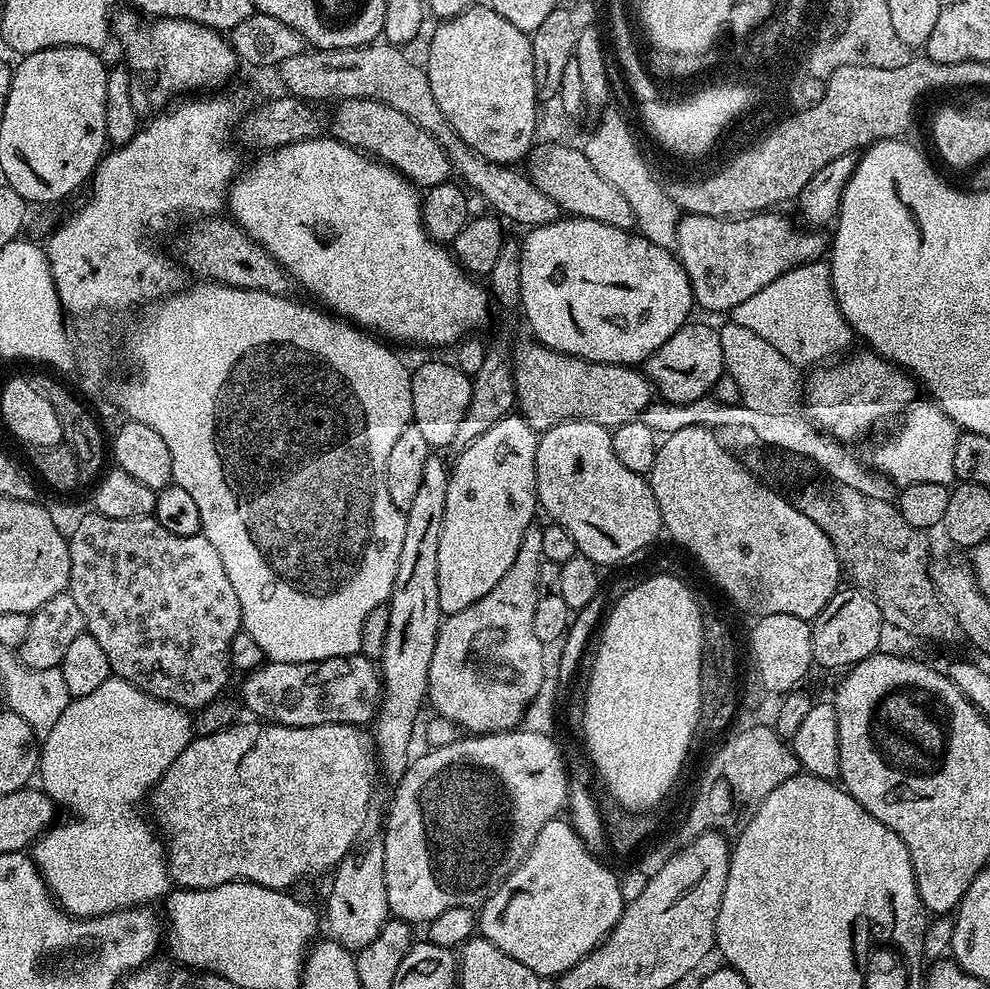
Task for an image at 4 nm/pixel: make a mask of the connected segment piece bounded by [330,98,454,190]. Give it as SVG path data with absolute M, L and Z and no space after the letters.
M366 98L342 100L333 108L336 109L332 112L332 120L330 116L330 132L335 139L389 164L395 172L401 172L421 189L449 183L454 171L446 150L442 150L440 143L429 132L422 130L418 122L410 122L402 110L394 110L394 106L386 102Z

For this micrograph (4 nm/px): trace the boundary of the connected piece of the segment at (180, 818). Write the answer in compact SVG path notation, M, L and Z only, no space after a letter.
M237 722L231 728L222 730L218 734L197 735L196 740L189 739L185 743L182 754L178 754L178 758L170 762L170 766L164 771L162 778L150 793L153 816L151 819L166 845L168 874L171 883L177 889L213 888L235 880L245 880L251 884L277 890L291 889L293 887L291 884L296 884L307 876L320 876L323 872L331 873L336 865L342 862L344 855L356 845L357 840L360 839L360 833L369 823L368 811L372 808L372 787L376 784L376 772L378 776L378 761L374 755L371 739L365 733L363 736L360 733L363 731L357 725L327 724L313 728L291 728L271 722L252 723L256 724Z

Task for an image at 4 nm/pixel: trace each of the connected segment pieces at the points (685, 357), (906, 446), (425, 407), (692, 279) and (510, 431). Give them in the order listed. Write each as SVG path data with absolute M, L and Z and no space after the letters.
M689 323L680 328L658 350L648 357L642 371L661 401L669 404L686 404L709 395L718 378L725 375L720 333L708 324Z
M916 402L903 413L904 421L893 436L888 436L872 452L871 467L886 475L896 486L905 488L918 482L951 485L956 480L954 446L958 446L961 429L935 402Z
M428 360L425 364L420 364L417 368L413 367L411 369L412 373L412 423L418 426L418 431L426 437L426 442L428 443L429 449L432 450L444 450L444 448L449 444L449 446L455 445L456 435L458 434L458 426L462 423L462 418L466 418L466 410L470 406L470 394L472 393L472 376L469 373L464 373L462 369L455 368L452 364L447 364L444 360Z
M765 210L757 212L750 216L741 216L739 218L725 218L723 216L703 216L697 212L681 215L677 222L677 248L674 251L678 257L681 266L686 270L688 281L692 287L692 298L697 305L700 304L708 312L724 312L731 313L734 306L738 306L738 302L746 302L746 298L754 298L754 294L758 294L758 290L762 290L762 286L770 286L770 282L774 282L774 278L778 278L782 274L786 274L791 268L796 268L799 264L809 264L811 260L821 259L826 252L826 236L820 230L803 230L799 232L790 221L784 216L779 216L779 211Z
M509 414L494 422L486 434L470 442L451 465L446 490L446 518L442 522L442 538L438 538L438 602L444 616L474 606L478 598L486 598L502 574L510 570L510 562L518 555L526 530L538 516L536 498L536 441L538 433L519 414Z

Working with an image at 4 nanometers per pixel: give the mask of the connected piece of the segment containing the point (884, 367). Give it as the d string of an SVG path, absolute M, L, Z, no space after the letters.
M871 350L863 351L853 351L847 357L848 364L832 362L817 367L813 371L816 373L806 380L808 420L821 431L843 442L862 439L879 420L890 419L892 412L903 413L917 399L917 381L905 369L897 368Z

